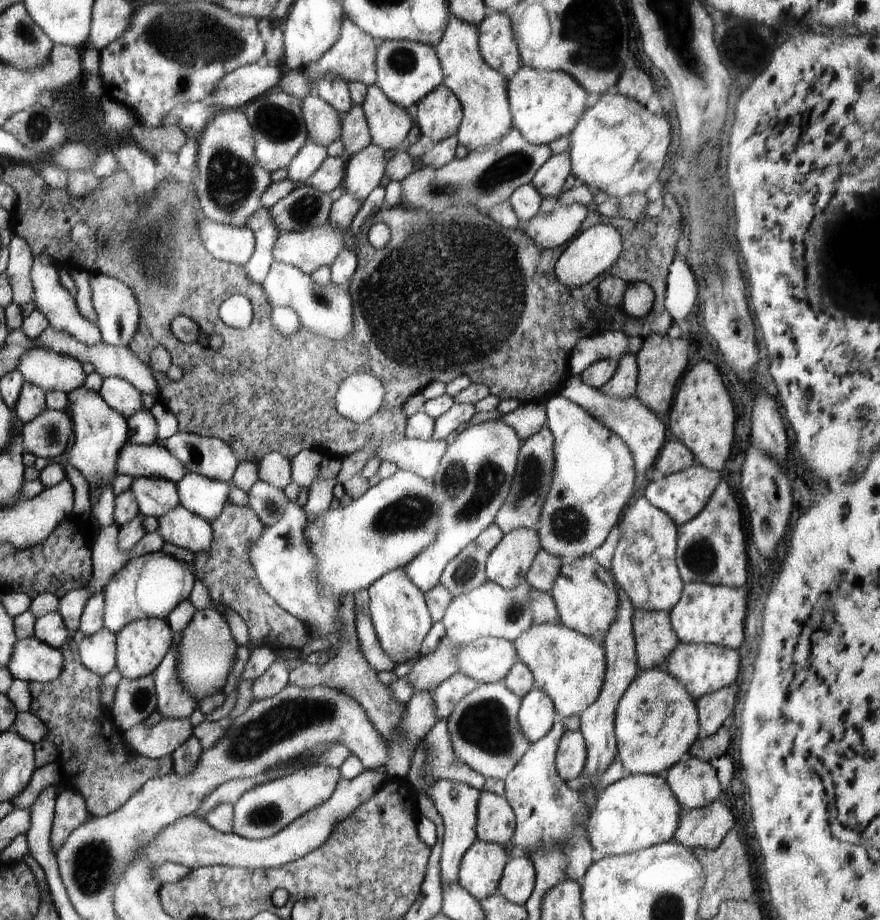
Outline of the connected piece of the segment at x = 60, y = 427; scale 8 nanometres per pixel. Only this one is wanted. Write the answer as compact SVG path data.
M48 409L21 429L26 450L23 466L35 466L37 457L52 459L62 455L68 448L73 422L65 411Z

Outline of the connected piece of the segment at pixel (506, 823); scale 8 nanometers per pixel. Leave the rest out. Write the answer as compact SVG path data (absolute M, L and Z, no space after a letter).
M482 790L477 814L477 839L502 846L512 839L515 815L503 795Z

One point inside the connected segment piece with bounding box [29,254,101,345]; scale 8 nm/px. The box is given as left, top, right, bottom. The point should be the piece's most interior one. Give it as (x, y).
(52, 300)

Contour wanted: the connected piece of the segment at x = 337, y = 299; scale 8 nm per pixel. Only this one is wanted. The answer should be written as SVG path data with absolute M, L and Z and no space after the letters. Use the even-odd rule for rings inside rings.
M273 260L268 276L261 284L272 307L289 307L294 310L300 325L316 335L328 336L332 341L344 340L352 332L353 307L348 289L340 289L330 282L326 287L316 285L310 275L283 261Z

